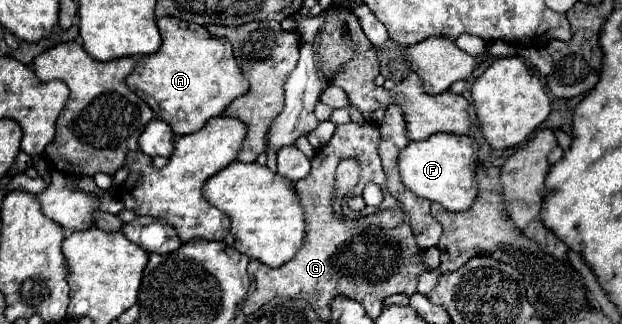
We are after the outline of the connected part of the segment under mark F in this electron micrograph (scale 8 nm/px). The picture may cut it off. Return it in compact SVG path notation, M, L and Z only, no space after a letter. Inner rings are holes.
M433 134L423 142L409 142L409 146L399 154L401 180L417 196L437 202L447 210L459 212L471 208L477 198L477 154L479 146L473 136Z

